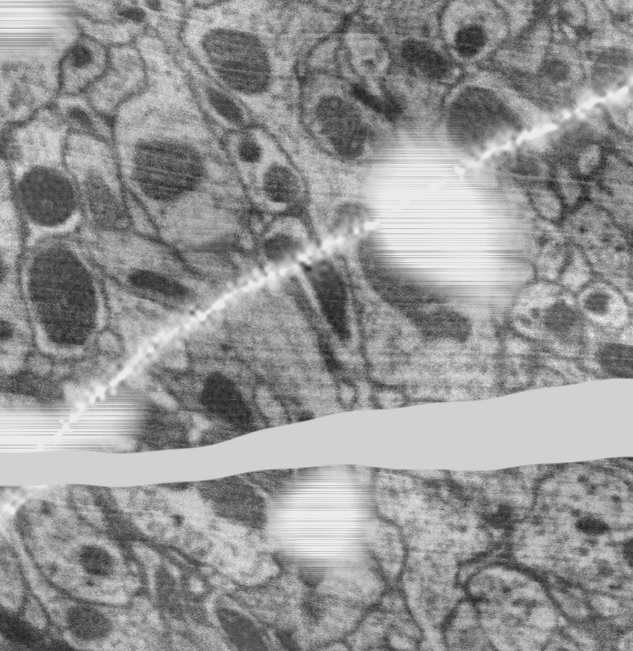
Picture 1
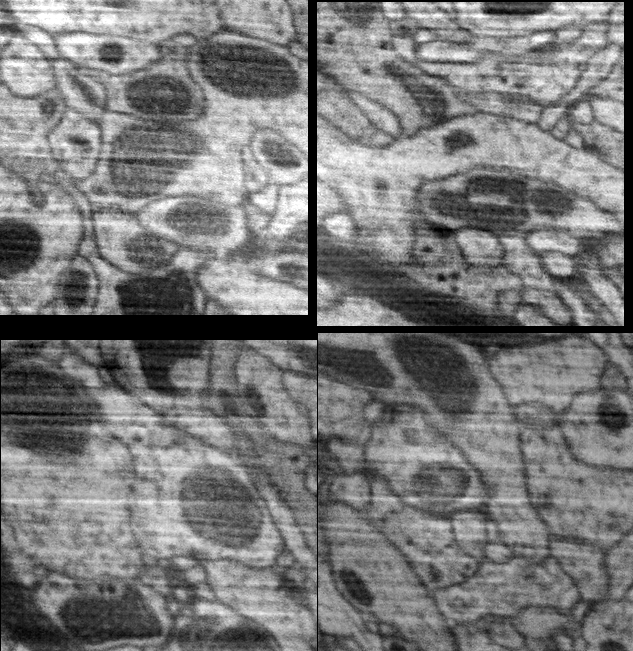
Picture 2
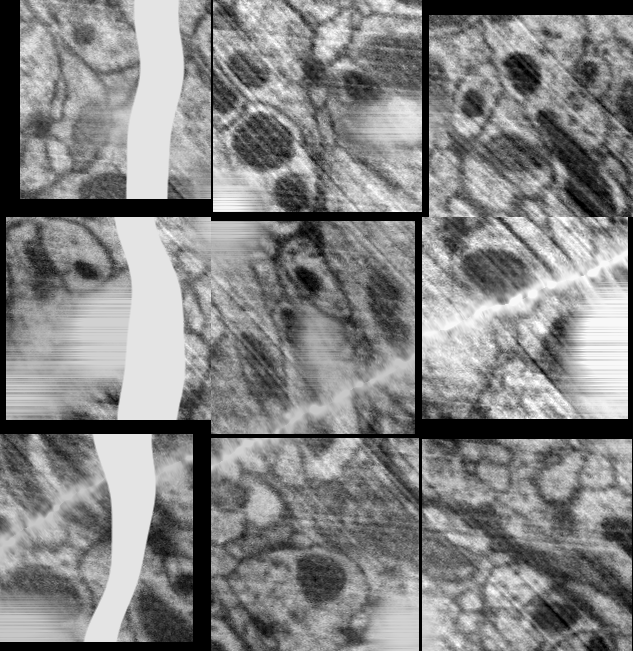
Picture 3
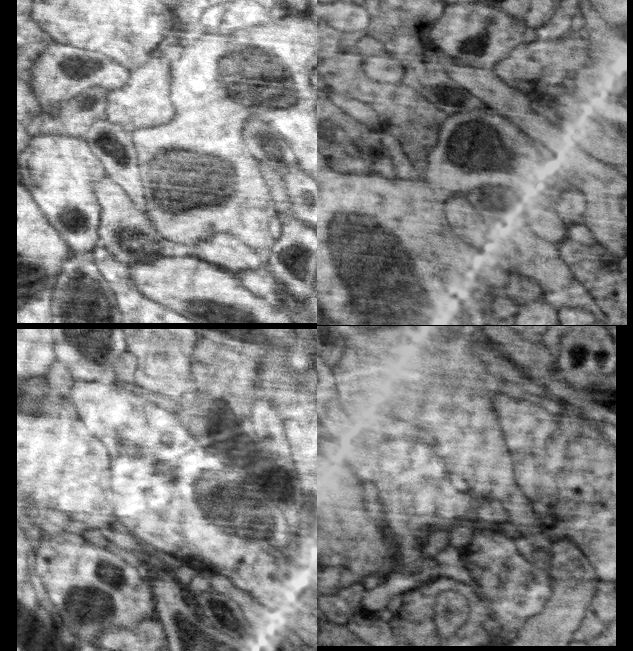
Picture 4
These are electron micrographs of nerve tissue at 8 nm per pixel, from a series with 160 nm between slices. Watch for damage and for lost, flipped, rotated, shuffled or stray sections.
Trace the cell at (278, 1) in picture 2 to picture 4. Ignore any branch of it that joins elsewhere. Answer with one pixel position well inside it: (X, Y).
(244, 13)

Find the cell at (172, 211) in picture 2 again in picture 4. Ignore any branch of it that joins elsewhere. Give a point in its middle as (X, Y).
(224, 251)

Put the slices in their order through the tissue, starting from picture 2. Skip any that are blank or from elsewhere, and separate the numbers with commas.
2, 4, 1, 3

